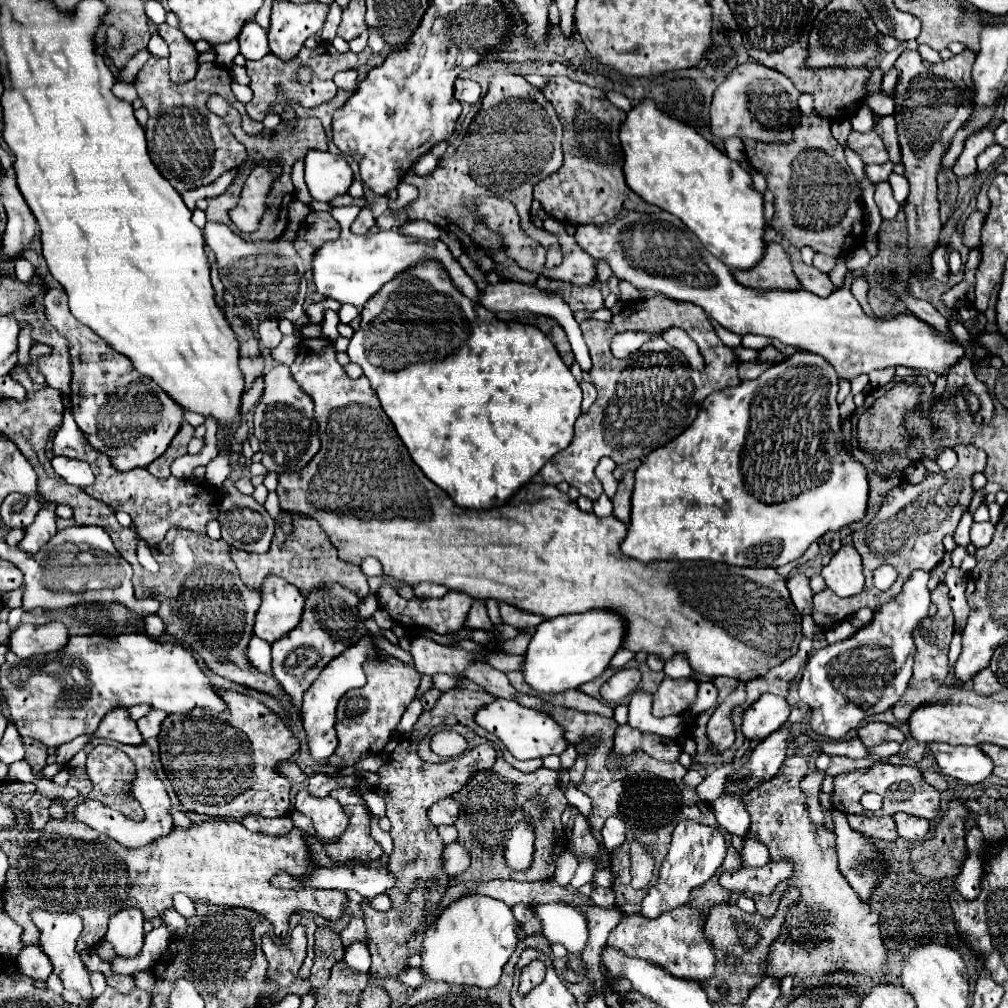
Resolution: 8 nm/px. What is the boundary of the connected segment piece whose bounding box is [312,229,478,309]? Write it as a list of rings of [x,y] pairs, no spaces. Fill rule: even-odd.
[[[342,229],[338,241],[326,243],[322,249],[318,249],[318,255],[314,255],[312,261],[312,275],[314,283],[318,287],[318,293],[330,299],[336,299],[340,303],[350,303],[362,309],[368,299],[378,293],[390,279],[394,279],[398,273],[404,273],[410,267],[416,267],[422,261],[436,261],[440,267],[446,271],[446,275],[452,279],[454,287],[470,297],[478,297],[478,287],[472,281],[472,277],[464,271],[464,267],[458,263],[456,257],[448,251],[448,247],[436,239],[416,239],[410,235],[402,235],[398,231],[380,231],[376,235],[366,233],[366,235],[354,235],[350,229]]]

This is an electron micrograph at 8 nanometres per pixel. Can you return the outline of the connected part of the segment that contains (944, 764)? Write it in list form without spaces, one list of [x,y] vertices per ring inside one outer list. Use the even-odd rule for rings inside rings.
[[[930,743],[930,753],[934,755],[940,773],[960,779],[962,783],[974,785],[982,783],[992,773],[992,761],[980,753],[978,747]]]

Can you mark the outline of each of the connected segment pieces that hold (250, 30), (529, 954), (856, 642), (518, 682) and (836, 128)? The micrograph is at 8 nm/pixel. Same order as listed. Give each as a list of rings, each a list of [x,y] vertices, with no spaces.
[[[248,21],[242,27],[242,33],[240,33],[238,39],[240,39],[240,53],[246,59],[258,61],[264,55],[268,55],[268,51],[270,51],[268,49],[268,37],[266,37],[264,29],[256,21]]]
[[[524,949],[524,951],[522,951],[522,955],[520,955],[520,961],[518,961],[518,965],[516,965],[514,977],[516,977],[516,973],[520,975],[522,967],[526,967],[526,965],[528,965],[530,961],[534,961],[534,959],[542,959],[542,961],[544,961],[544,957],[542,957],[542,953],[540,953],[540,951],[536,951],[536,949]]]
[[[914,571],[902,593],[882,605],[882,609],[876,609],[870,625],[862,627],[850,639],[818,649],[808,659],[798,685],[798,695],[810,705],[810,727],[814,733],[832,741],[840,741],[848,731],[858,729],[864,719],[892,709],[894,703],[902,697],[912,677],[912,631],[918,621],[928,615],[930,607],[928,579],[929,572]]]
[[[510,671],[510,673],[506,673],[506,675],[508,675],[510,683],[512,683],[518,691],[527,695],[534,695],[534,691],[525,683],[521,671]]]
[[[840,119],[840,121],[832,121],[832,135],[834,139],[840,141],[840,145],[846,149],[846,141],[848,141],[848,135],[852,131],[850,127],[850,121],[848,119]]]

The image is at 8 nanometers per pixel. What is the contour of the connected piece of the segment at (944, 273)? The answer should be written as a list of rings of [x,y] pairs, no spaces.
[[[939,245],[932,253],[931,265],[933,268],[932,276],[942,282],[946,283],[948,281],[948,264],[946,259],[946,247],[947,245]]]

